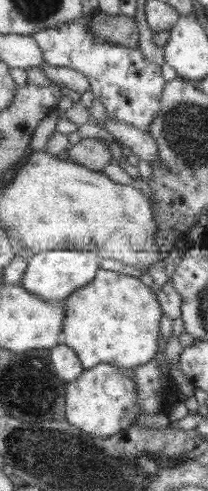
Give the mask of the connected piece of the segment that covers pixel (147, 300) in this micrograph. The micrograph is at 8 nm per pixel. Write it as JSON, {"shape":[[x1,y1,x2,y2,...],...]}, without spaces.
{"shape":[[100,269,91,284,76,289,63,304,66,316,62,342,77,352,85,370,101,363,135,369,158,355,164,311,158,294,138,278]]}

